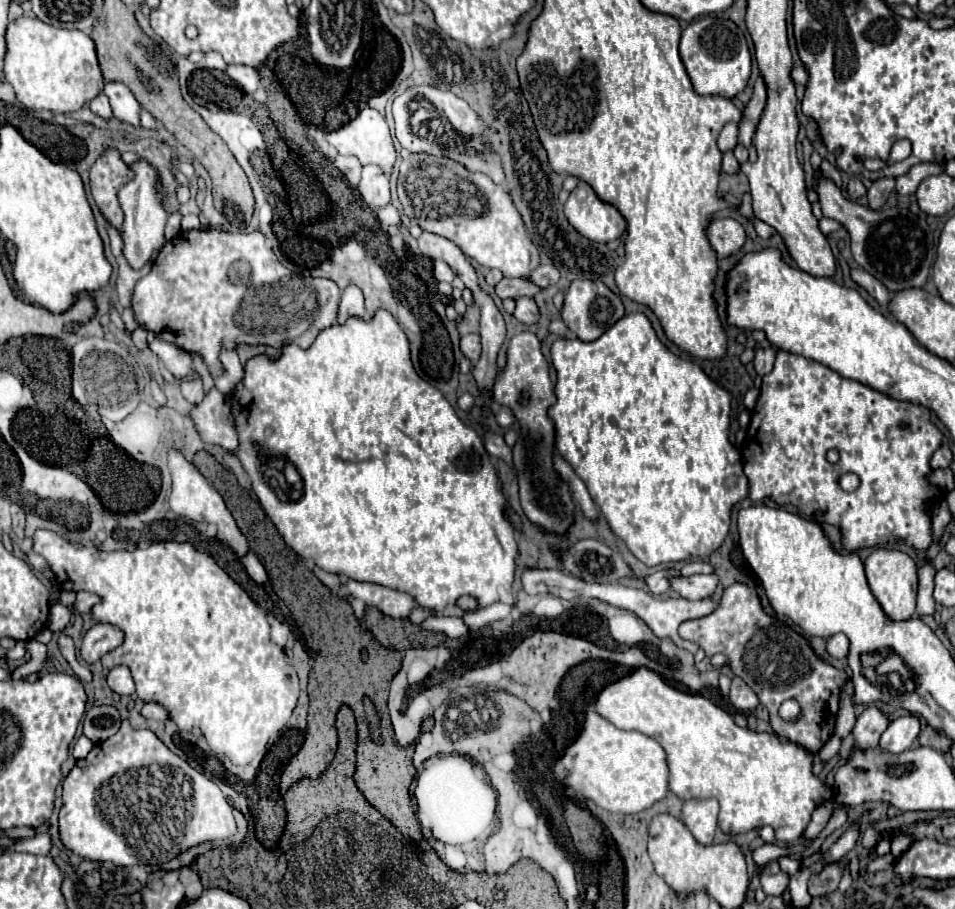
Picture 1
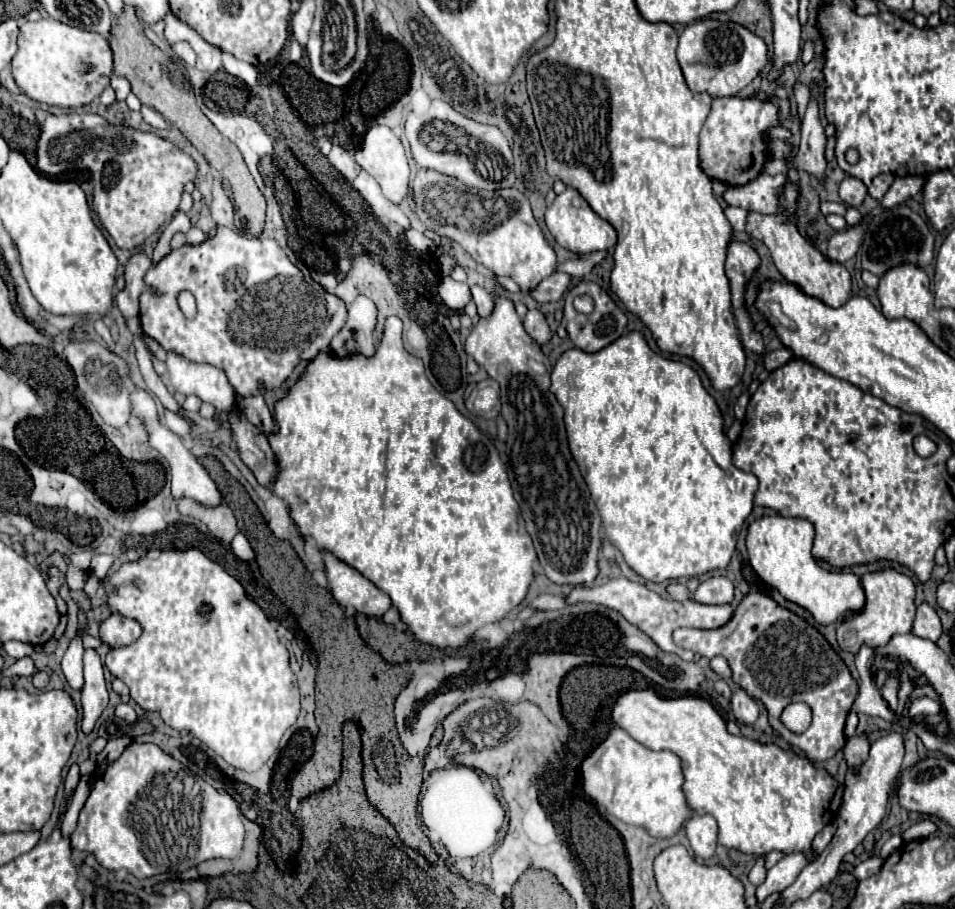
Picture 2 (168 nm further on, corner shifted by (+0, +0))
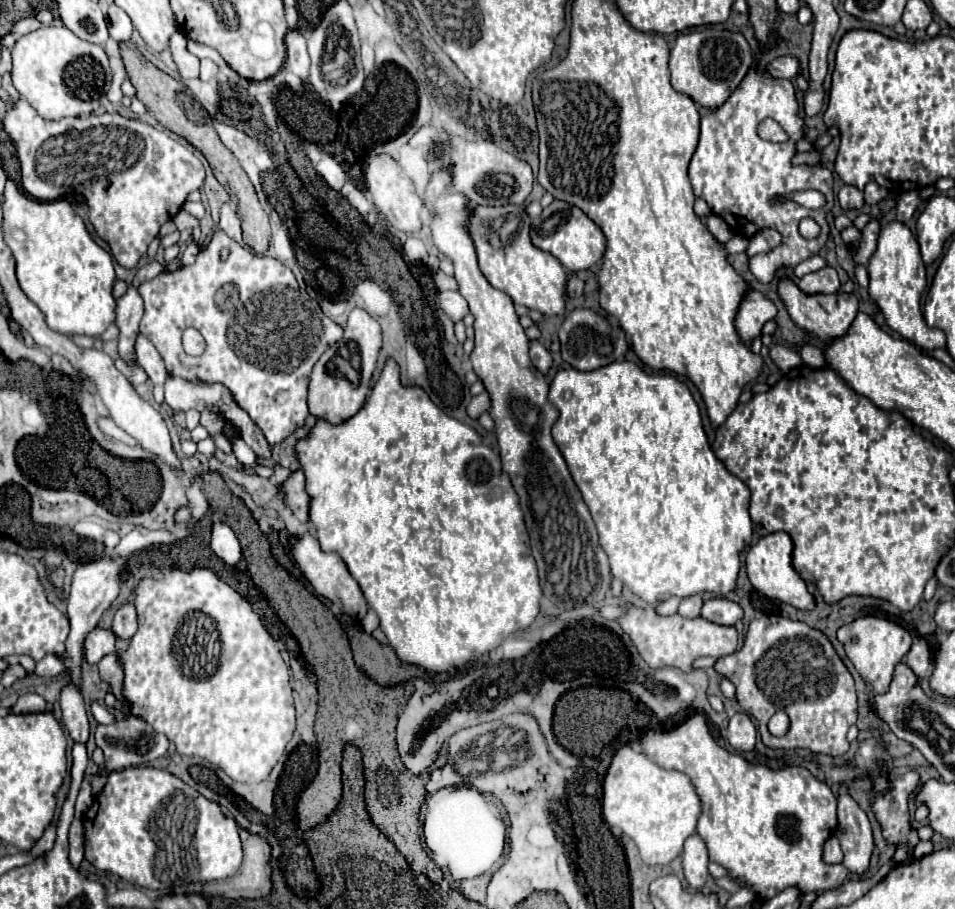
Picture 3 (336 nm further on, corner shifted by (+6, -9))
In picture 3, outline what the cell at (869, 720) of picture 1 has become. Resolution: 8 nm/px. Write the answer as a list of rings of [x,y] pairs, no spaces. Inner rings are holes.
[[[845,788],[839,794],[837,806],[837,832],[841,850],[843,850],[843,866],[853,874],[863,874],[869,868],[871,852],[873,852],[873,830],[867,814],[857,806],[857,802],[849,796]]]

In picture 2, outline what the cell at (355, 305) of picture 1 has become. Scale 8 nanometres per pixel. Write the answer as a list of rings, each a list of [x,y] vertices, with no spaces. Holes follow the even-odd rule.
[[[357,297],[349,307],[349,317],[343,329],[331,339],[331,349],[337,355],[347,355],[353,351],[361,351],[363,355],[373,355],[375,341],[373,329],[377,323],[377,309],[375,303],[367,297]]]

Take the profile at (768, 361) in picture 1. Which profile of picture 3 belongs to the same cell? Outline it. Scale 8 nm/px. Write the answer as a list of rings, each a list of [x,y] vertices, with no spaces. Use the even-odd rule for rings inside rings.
[[[749,290],[737,314],[737,332],[743,340],[751,342],[761,334],[763,324],[775,316],[777,306],[771,300],[767,300],[761,292]]]

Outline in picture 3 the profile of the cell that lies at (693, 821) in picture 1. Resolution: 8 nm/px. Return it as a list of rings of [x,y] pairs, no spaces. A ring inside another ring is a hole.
[[[693,834],[687,842],[685,842],[685,850],[683,850],[683,872],[687,878],[689,888],[693,890],[701,890],[709,872],[707,872],[707,848],[705,842]]]

